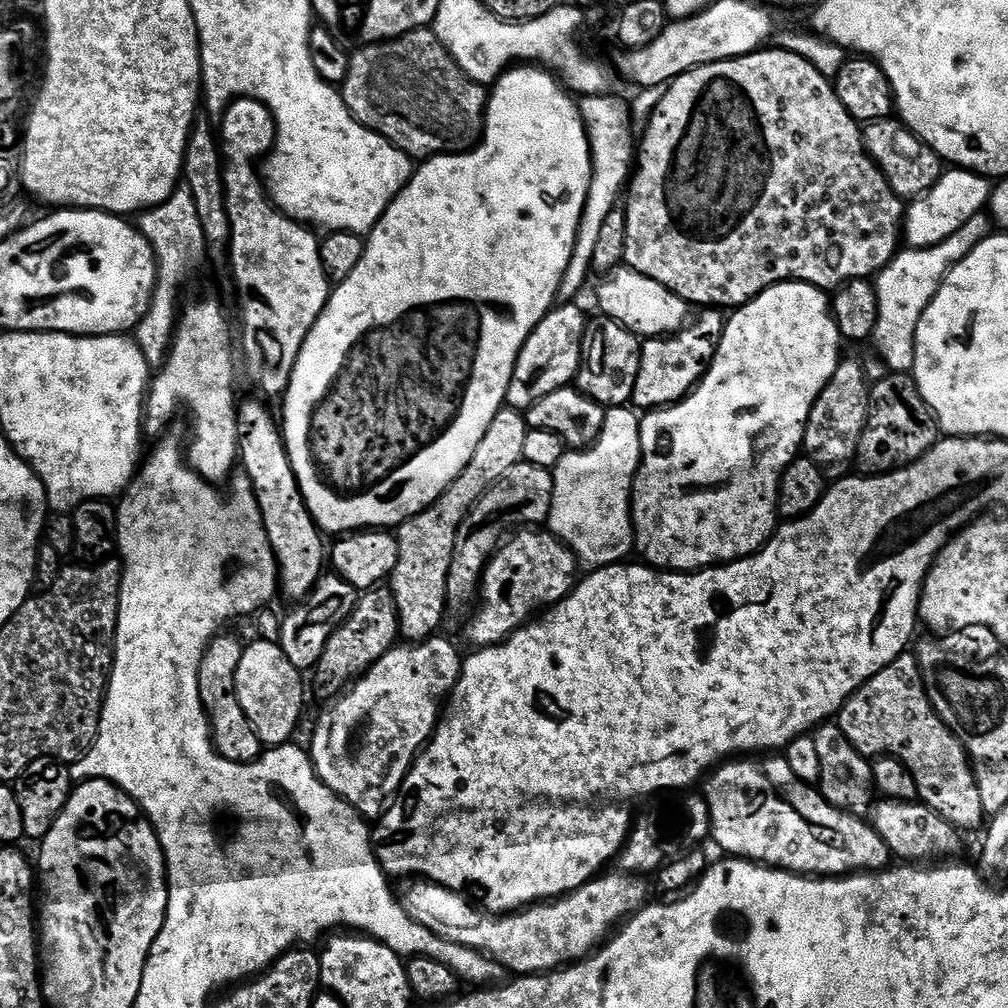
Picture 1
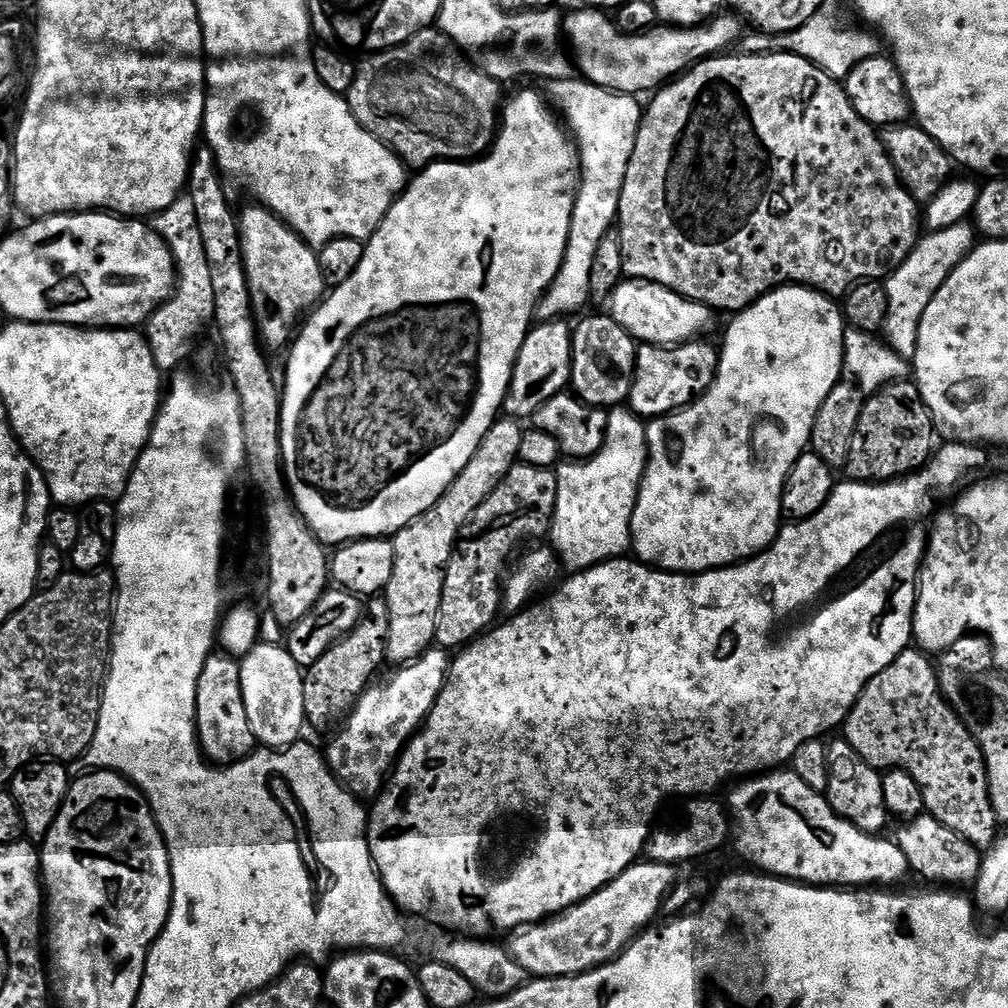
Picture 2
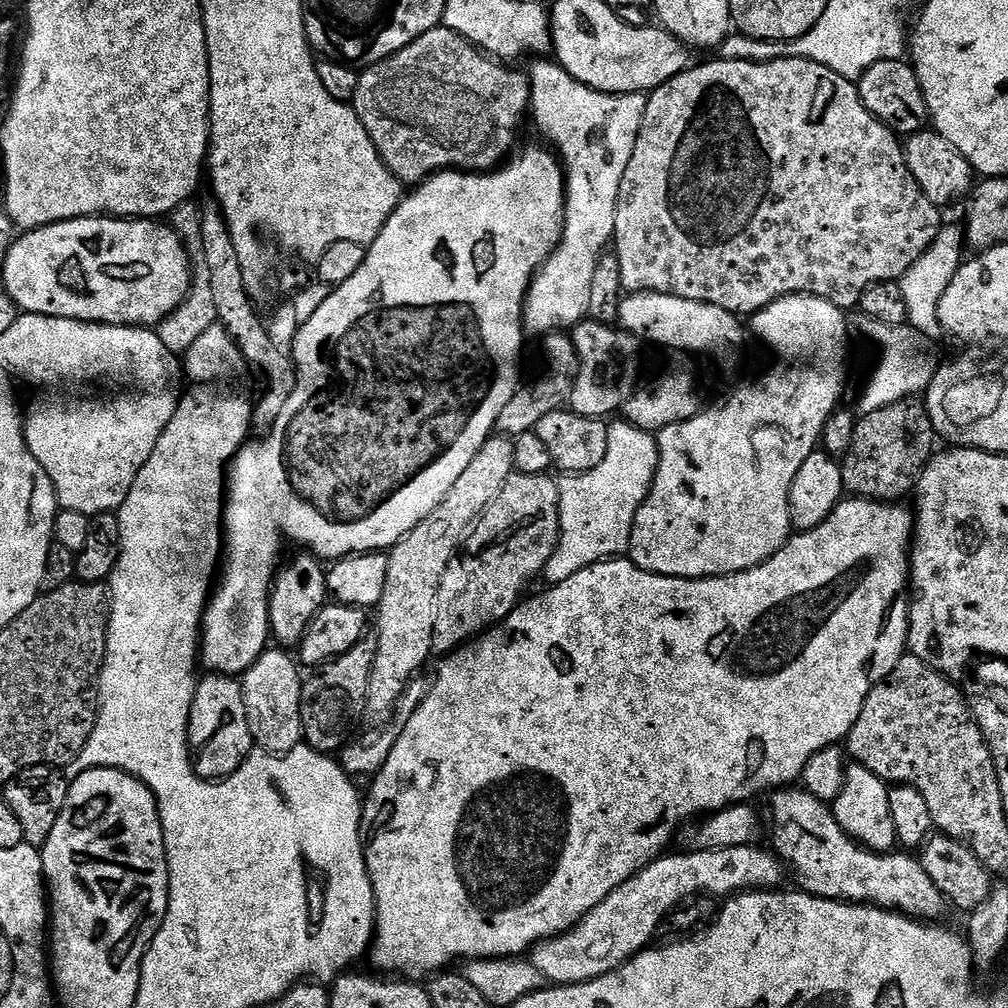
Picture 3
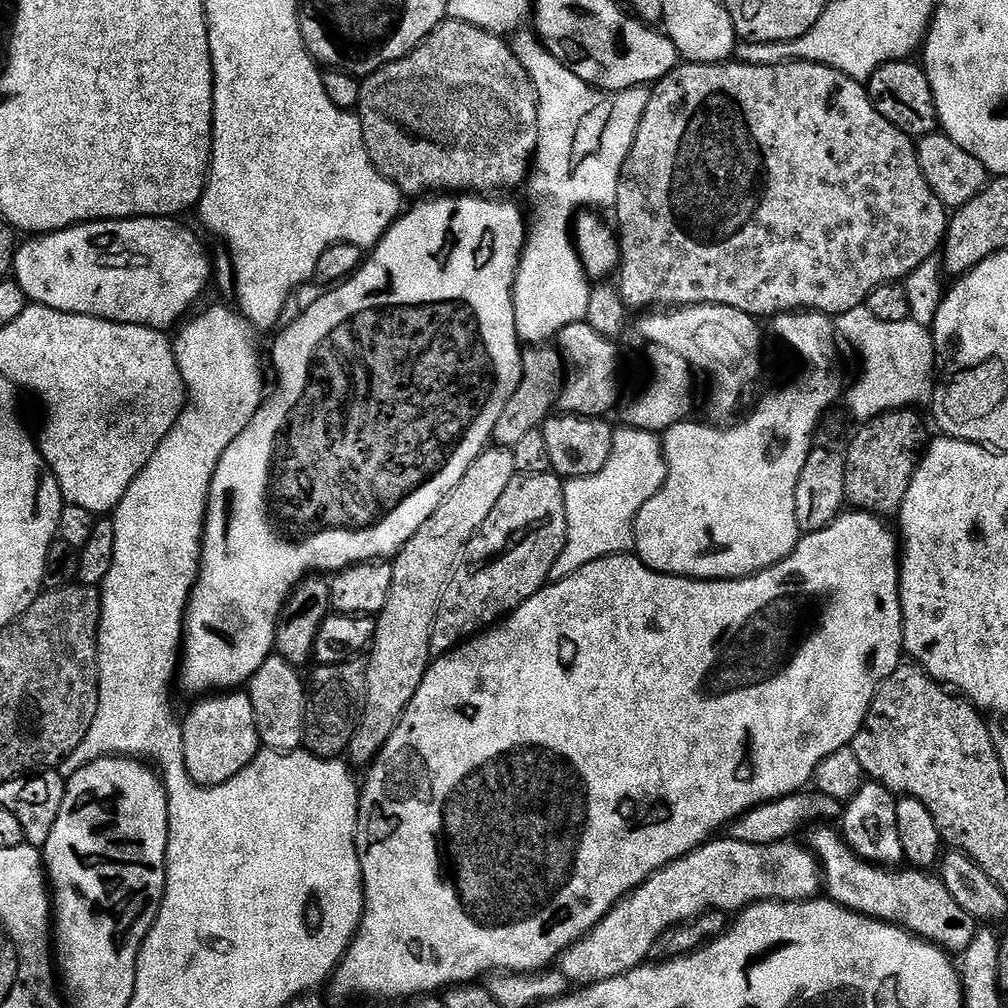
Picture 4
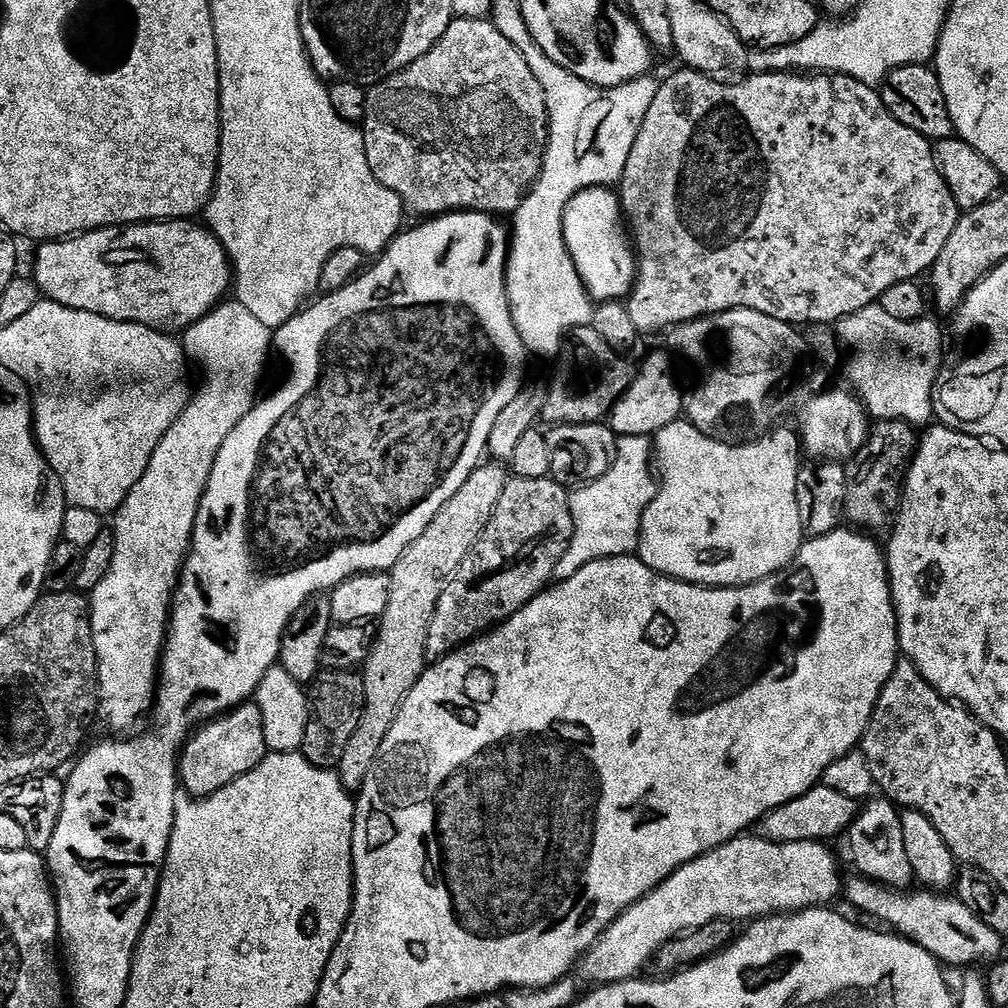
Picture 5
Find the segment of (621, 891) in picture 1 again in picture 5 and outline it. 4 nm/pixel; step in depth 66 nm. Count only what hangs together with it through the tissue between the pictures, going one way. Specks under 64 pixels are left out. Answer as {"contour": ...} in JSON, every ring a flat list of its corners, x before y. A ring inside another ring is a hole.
{"contour":[[745,834,743,836,736,836,730,842,726,842,722,846,718,846,714,850,710,850,706,854,702,854,698,858,694,858,690,862,686,862,686,866,682,866,674,874,670,874,670,878,666,878,662,881,655,890,650,894,644,896,634,904,634,906,625,910,622,915,617,918,614,923,608,927,604,933,598,938,598,942,594,945,589,952,587,952,578,965,578,972,585,981,589,980,589,985,603,986,605,984,617,984,623,980,631,980,639,977,641,973,647,969,648,959,656,953,659,948,666,946,666,942,671,940,677,940,679,936,685,936,688,932,698,930,702,926,706,926,710,922,715,920,731,920,733,922,751,922,753,920,759,920,761,918,767,918,773,914,791,914,793,912,804,912,808,908,823,908,831,905,832,899,836,895,841,895,842,892,842,880,840,884,840,864,836,861,836,856,831,852,829,845,824,842,817,842,811,840,810,842,786,842,785,844,779,844,778,842,770,842,765,840,763,836,759,834]]}

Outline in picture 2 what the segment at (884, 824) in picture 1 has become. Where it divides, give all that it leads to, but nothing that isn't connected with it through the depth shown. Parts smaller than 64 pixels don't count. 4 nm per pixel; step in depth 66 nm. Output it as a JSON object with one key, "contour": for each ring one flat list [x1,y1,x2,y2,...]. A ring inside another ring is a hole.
{"contour":[[930,815,916,816,915,819,901,823,894,833,896,845,906,854,906,862,913,873,916,872,932,886,951,886,960,890,963,884,975,885,980,874,981,849,976,848,962,834,950,830,938,818]]}

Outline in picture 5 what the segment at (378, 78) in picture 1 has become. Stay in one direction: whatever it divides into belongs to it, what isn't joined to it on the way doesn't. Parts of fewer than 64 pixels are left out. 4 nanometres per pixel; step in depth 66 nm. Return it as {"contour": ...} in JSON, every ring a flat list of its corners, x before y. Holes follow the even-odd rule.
{"contour":[[469,16,453,19,451,26,442,34,438,43,418,62,410,62,398,74,387,76,385,80,377,80,367,89,366,114,362,121,364,145,366,146,366,162,370,162,370,170,374,170,374,178,386,186,386,190,394,190,404,203,409,213,417,212,420,218,445,216,448,212,486,212,490,216,504,218,504,215,515,214,525,196,532,190,532,185,540,176,544,165,544,155,548,149,548,107,546,94,530,66,526,66,526,58,505,38,502,30,495,28,491,19,475,20]]}

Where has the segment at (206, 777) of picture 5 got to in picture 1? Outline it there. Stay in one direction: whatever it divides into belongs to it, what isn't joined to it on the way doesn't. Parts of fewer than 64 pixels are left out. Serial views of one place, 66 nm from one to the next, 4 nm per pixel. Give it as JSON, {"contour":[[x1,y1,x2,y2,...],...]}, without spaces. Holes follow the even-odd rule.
{"contour":[[217,635,204,652,198,674,198,690,204,713,208,716,208,724,212,728,212,742,216,745,217,752,235,764,251,764,253,760,260,759,262,745,258,734,254,734,254,726,250,726,250,718,246,718,246,710,242,710,236,693,238,662,242,662,245,645,240,644,236,636,224,635]]}

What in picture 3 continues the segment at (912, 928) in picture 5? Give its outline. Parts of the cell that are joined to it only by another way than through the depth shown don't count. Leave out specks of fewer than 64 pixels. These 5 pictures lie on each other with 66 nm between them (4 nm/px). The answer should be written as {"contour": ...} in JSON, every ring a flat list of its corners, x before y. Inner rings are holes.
{"contour":[[789,786,783,790,776,790,771,793,772,799,772,824,770,820,770,836,772,832,772,844,777,856,786,861,787,867,796,871,796,876,800,879,799,887,807,892,809,896,821,896,824,900,843,900,850,904,867,904,873,908,886,908,889,912,899,912,905,916,910,916,914,920,924,922,936,922,944,911,949,911,950,905,948,899,942,894,942,890,938,890,938,886,934,886,934,881,926,875,926,870,922,870,919,859,911,851,893,850,891,852,871,852,865,848,863,844,852,840,842,830,842,826,838,826,838,822,834,818,831,807,825,801,819,800,818,797,810,795,808,792,801,790,796,786]]}

